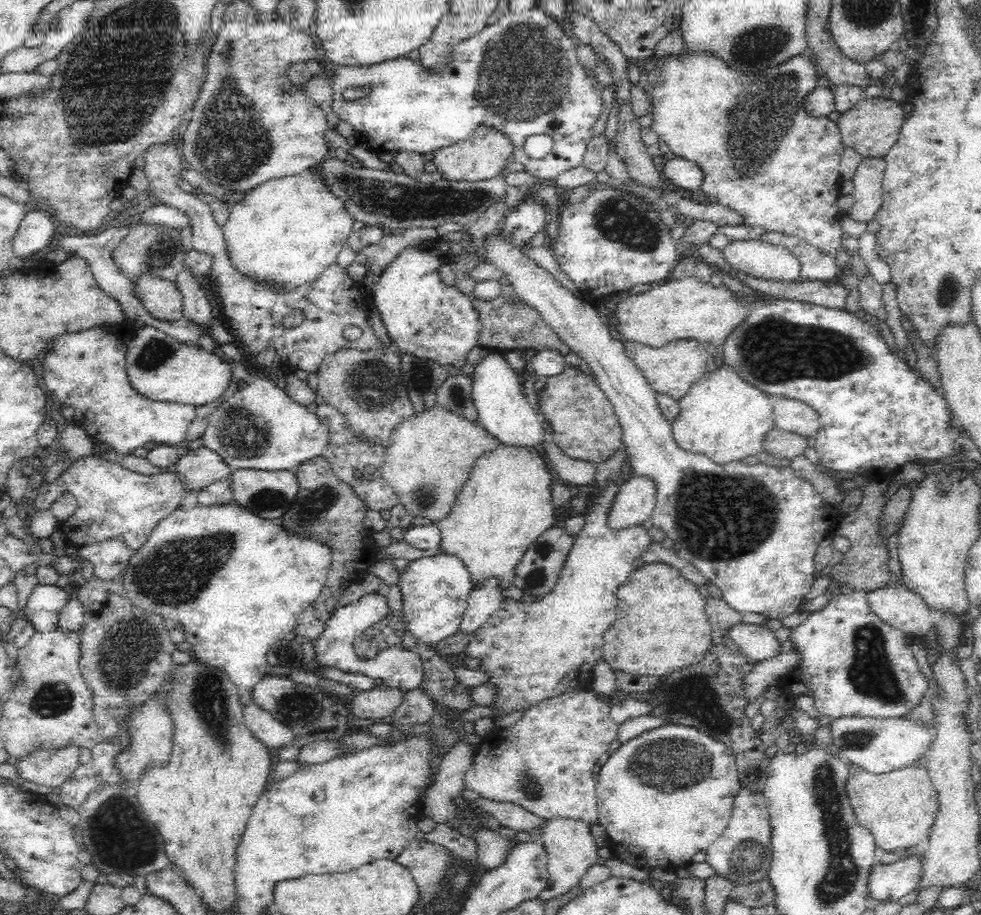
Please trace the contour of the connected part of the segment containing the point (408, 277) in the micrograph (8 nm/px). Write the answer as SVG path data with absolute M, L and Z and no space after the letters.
M407 246L386 268L379 270L373 299L392 344L434 359L446 368L456 366L461 369L467 362L467 354L478 344L480 323L471 295L443 284L440 269L449 261L450 256L438 256L420 246Z

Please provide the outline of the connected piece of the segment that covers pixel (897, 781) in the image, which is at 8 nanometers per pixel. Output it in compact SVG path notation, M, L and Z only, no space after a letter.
M920 762L918 766L906 766L906 768L900 770L879 775L872 774L854 763L848 763L848 765L849 775L845 789L850 804L854 809L858 823L874 835L878 848L884 852L892 852L898 849L906 850L906 848L916 846L920 841L928 839L936 821L940 803L938 803L937 790L932 786L928 769L923 763Z

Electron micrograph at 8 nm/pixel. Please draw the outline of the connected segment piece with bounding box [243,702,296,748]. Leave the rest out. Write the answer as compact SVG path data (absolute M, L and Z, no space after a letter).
M252 702L244 707L243 717L252 734L267 747L289 746L296 735L295 730L278 722L278 719L275 719L268 711Z

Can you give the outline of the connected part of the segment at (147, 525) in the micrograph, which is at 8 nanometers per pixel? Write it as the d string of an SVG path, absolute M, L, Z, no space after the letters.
M91 455L80 458L60 474L50 483L46 493L38 493L33 506L36 511L49 509L60 496L71 494L77 498L78 508L56 528L64 535L69 547L78 550L108 538L122 538L127 548L136 552L147 542L157 522L181 506L184 492L176 473L162 471L146 476L124 468L118 462Z

